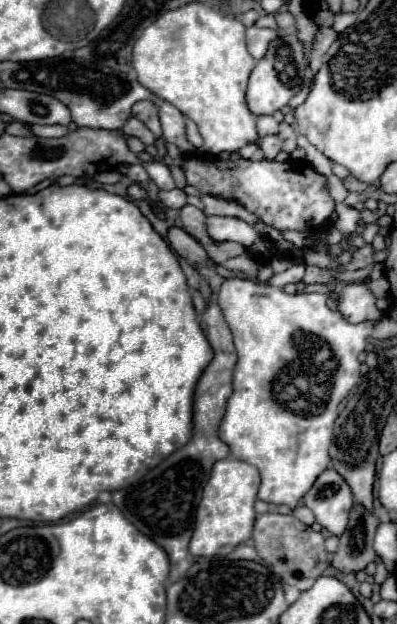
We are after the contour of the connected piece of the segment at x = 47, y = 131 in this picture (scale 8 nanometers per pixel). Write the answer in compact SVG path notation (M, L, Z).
M35 125L31 131L39 137L65 137L69 133L69 129L63 125Z

